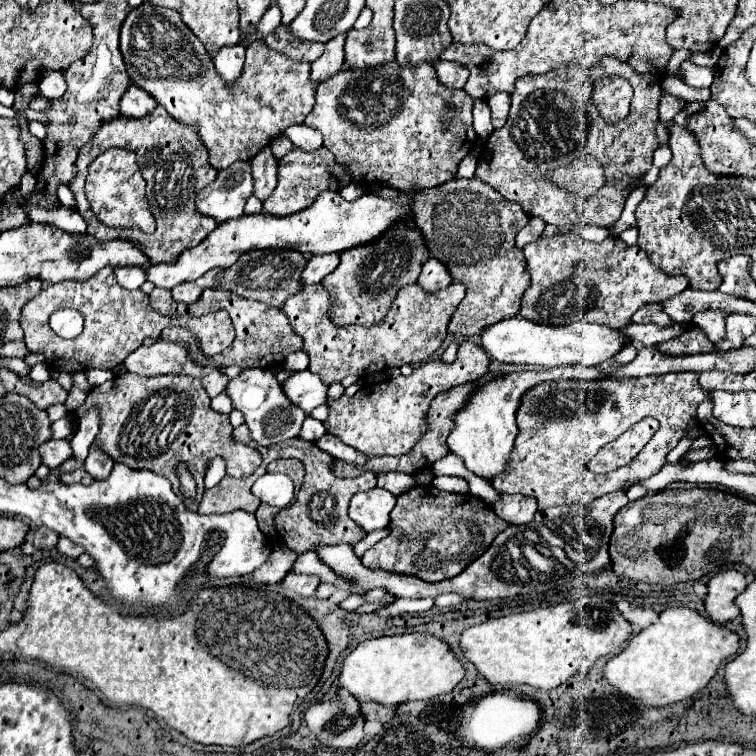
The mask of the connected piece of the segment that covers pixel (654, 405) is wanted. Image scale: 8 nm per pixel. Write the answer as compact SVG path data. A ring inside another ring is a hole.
M681 372L681 374L665 374L665 376L645 376L645 378L629 378L629 380L617 380L617 378L599 378L599 380L557 380L557 382L541 382L525 396L521 398L521 404L517 408L517 440L513 446L513 452L509 456L509 464L505 466L505 472L501 476L495 476L491 480L493 488L497 488L503 494L523 494L533 496L539 504L539 510L561 506L561 504L591 504L593 498L601 498L609 492L623 490L623 484L627 480L643 480L661 470L665 464L665 456L669 450L673 450L679 442L679 438L689 430L697 428L697 406L701 400L707 398L707 392L699 386L699 374L693 372ZM645 416L653 416L659 420L661 428L657 430L655 438L651 438L643 447L639 456L625 468L619 468L611 474L593 474L587 468L587 462L591 456L607 444L607 440L615 440L619 434L623 434L627 428L643 420Z

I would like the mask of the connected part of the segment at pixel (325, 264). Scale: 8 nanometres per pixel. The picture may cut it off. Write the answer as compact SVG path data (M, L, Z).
M321 254L321 256L311 256L307 268L303 270L303 284L317 284L321 282L327 274L331 274L339 264L339 254Z

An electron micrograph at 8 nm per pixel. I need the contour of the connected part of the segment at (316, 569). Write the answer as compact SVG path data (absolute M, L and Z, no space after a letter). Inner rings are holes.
M311 550L299 554L297 562L293 564L293 572L297 572L297 574L313 574L313 576L319 576L321 582L329 582L329 584L333 584L337 590L349 590L349 592L351 592L349 584L347 584L343 578L339 578L331 568L327 568L325 564L321 564L319 558L315 556L315 552L311 552Z

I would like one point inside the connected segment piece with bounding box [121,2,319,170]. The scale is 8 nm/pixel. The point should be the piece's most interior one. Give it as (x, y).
(162, 56)

